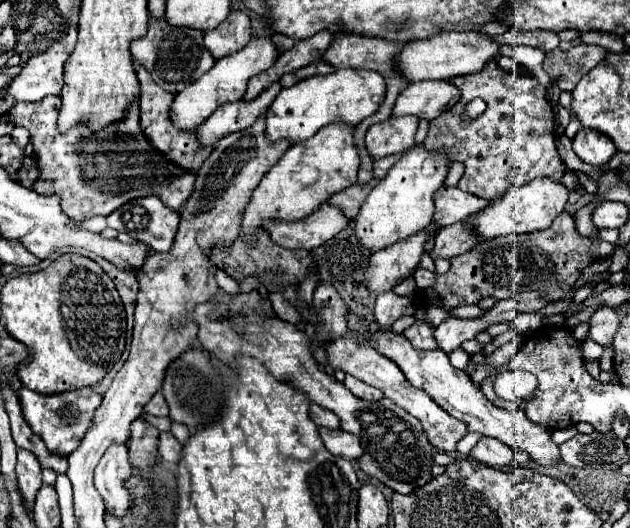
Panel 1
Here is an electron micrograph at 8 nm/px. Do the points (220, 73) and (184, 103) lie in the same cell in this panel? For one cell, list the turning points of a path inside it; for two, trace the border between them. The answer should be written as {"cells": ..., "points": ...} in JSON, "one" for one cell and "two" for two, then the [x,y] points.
{"cells":"one","points":[[206,95]]}

